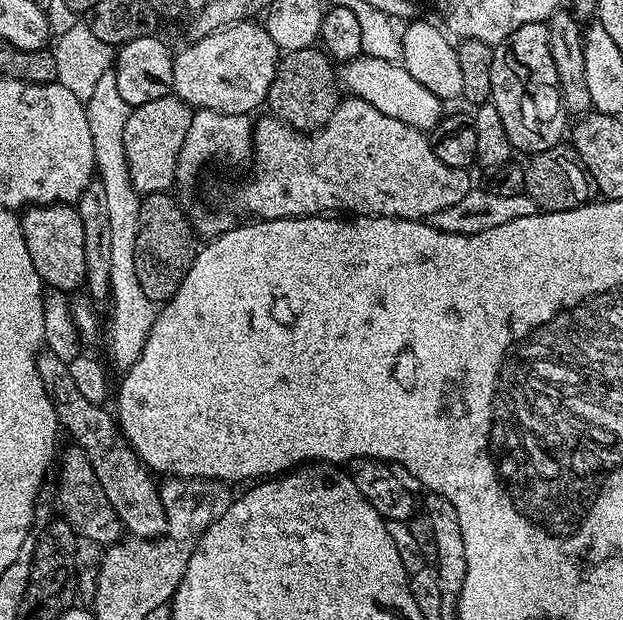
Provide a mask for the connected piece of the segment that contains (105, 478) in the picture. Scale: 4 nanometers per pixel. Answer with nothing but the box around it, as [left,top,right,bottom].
[36,350,166,540]

